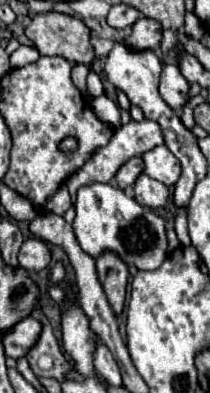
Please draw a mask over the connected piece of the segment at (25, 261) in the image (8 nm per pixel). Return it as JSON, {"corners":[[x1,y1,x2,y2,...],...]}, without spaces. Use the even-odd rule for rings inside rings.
{"corners":[[38,238,26,240,18,254,18,264,22,268,26,268,28,272,40,272,40,270,48,268,50,260,52,260,50,248,46,246,46,242,42,242]]}

